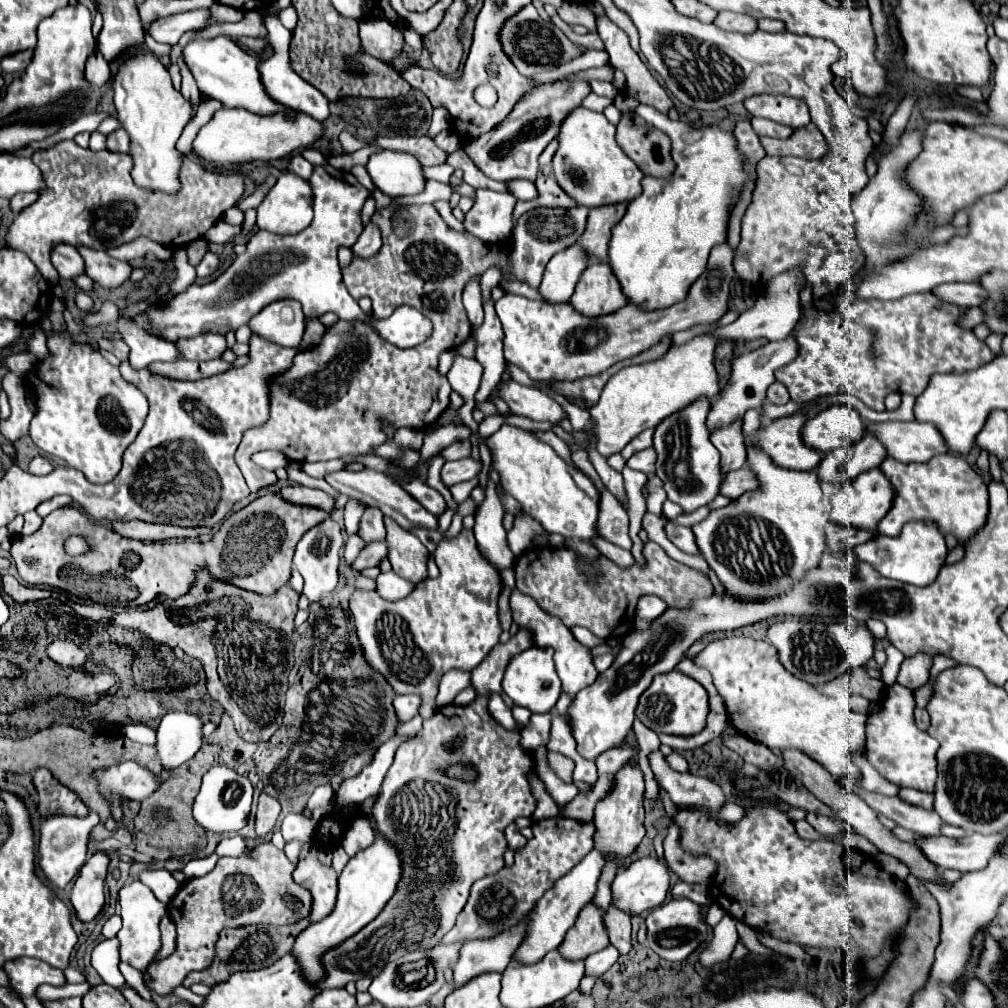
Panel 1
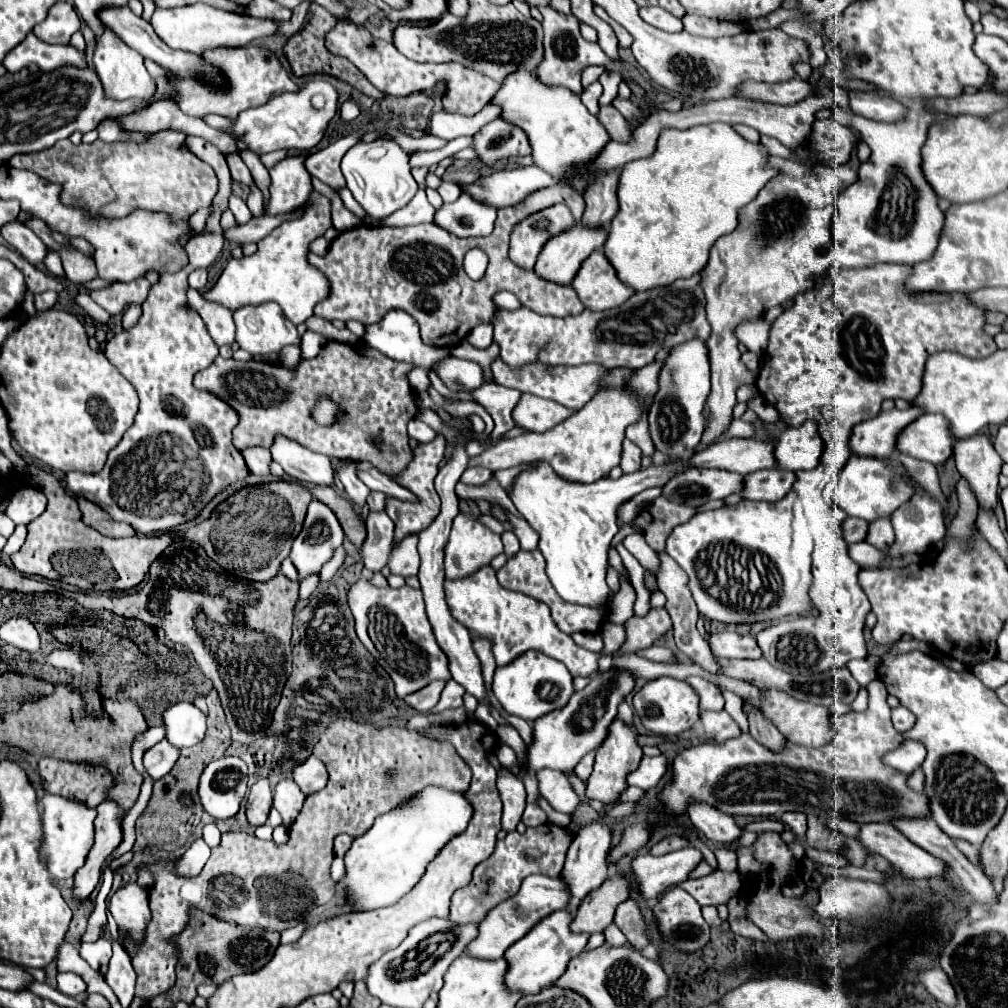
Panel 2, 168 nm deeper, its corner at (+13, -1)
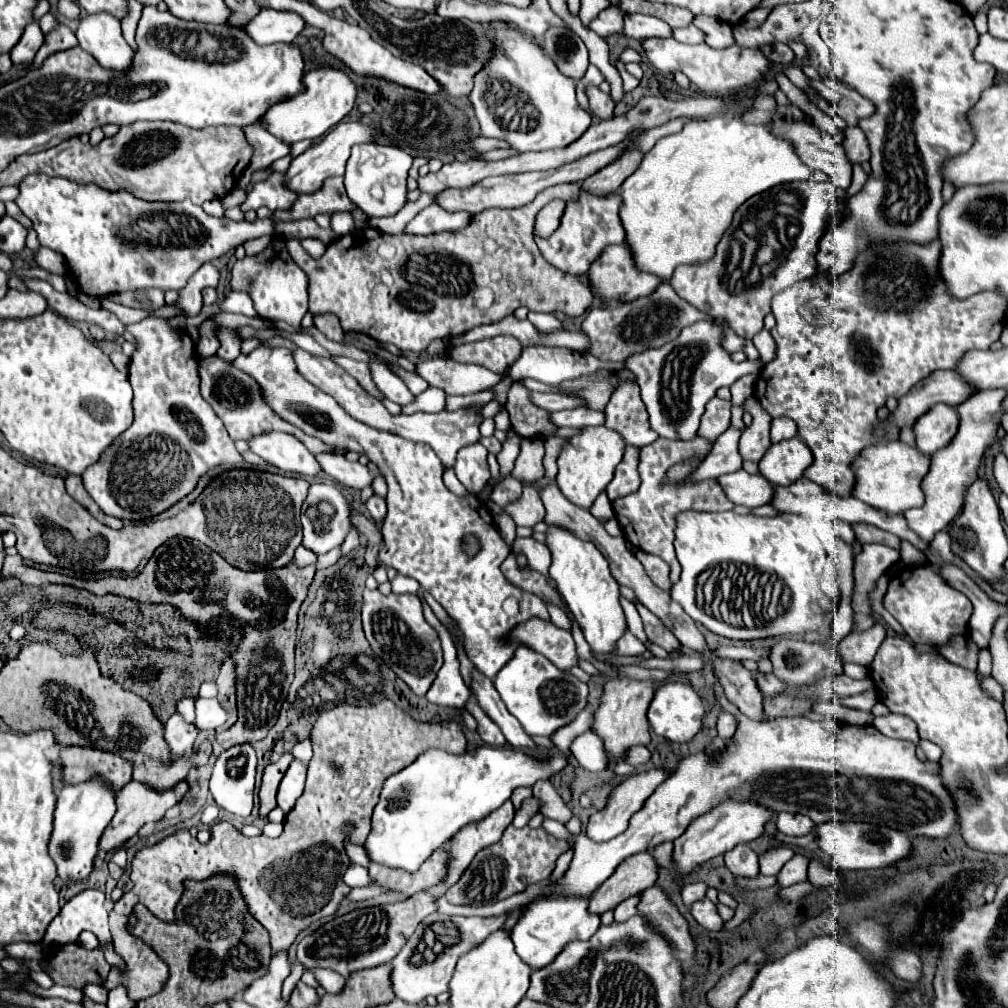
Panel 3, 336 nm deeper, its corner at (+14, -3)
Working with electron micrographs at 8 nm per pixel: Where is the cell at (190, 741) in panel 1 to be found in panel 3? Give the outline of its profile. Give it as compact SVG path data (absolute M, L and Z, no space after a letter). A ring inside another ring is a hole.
M199 698L195 714L195 726L199 730L215 730L227 720L227 712L217 698Z

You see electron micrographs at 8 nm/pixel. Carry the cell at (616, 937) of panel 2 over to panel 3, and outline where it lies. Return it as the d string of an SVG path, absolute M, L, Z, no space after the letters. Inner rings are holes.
M639 894L623 900L623 902L615 908L615 920L629 920L631 916L635 916L635 914L637 914L637 904L639 904Z

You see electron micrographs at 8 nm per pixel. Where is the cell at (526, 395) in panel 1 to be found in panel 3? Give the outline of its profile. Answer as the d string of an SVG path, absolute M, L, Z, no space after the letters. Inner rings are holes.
M575 408L575 410L561 410L553 412L551 420L555 426L569 426L569 428L587 428L587 426L601 426L605 424L605 414L591 410L591 408Z

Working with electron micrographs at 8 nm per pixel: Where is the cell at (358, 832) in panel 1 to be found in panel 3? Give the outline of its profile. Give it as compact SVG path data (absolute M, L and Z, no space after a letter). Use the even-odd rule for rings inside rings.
M349 842L349 846L347 846L347 854L349 854L349 858L351 858L353 864L361 864L361 866L365 866L365 868L371 864L369 854L365 852L363 846L355 846L355 844Z

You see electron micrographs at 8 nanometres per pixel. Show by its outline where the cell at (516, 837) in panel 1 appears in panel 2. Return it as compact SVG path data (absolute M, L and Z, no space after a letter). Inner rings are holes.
M490 754L488 759L497 770L496 785L500 790L500 796L502 796L502 804L504 804L502 830L504 832L514 832L516 824L520 822L520 816L524 812L524 806L526 806L524 784L518 776L508 774L508 771L500 765L496 754Z

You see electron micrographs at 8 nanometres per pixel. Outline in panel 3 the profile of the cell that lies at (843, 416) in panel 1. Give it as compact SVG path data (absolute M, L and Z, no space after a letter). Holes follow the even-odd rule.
M793 438L773 444L761 458L759 472L773 486L789 486L803 476L811 462L811 450L799 438Z

